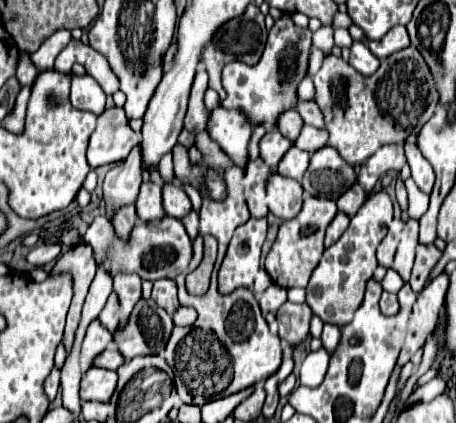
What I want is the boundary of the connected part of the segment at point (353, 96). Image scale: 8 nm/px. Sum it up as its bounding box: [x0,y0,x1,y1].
[314,45,438,169]

